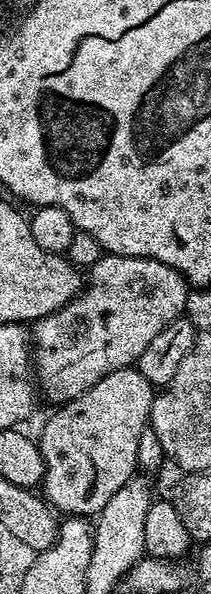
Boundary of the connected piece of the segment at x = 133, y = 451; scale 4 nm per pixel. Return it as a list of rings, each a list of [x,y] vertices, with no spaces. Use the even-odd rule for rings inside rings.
[[[134,366],[122,367],[109,377],[101,377],[97,385],[93,385],[76,399],[62,404],[47,419],[43,432],[37,435],[39,452],[45,461],[45,473],[41,484],[42,494],[48,504],[56,512],[67,517],[95,517],[99,510],[107,504],[109,497],[125,485],[137,471],[137,444],[141,441],[141,433],[148,430],[151,422],[151,406],[157,394],[145,377]]]

